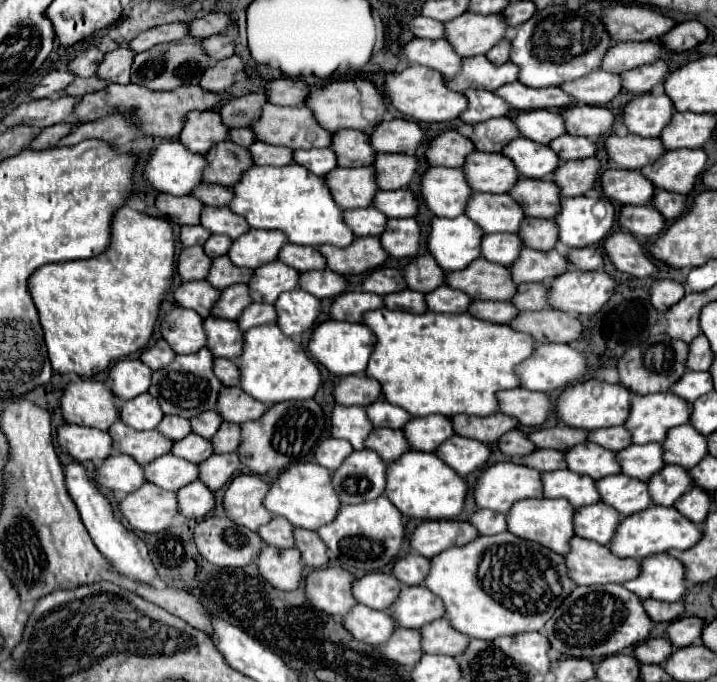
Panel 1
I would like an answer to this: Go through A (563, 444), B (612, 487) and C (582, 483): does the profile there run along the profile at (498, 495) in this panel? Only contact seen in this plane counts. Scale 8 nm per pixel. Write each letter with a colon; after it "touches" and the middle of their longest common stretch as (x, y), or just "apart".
A: apart
B: apart
C: touches (541, 484)

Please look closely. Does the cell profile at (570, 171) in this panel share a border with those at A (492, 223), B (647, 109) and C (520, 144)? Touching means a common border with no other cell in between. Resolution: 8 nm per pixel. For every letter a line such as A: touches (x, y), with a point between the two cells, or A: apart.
A: apart
B: apart
C: touches (554, 170)

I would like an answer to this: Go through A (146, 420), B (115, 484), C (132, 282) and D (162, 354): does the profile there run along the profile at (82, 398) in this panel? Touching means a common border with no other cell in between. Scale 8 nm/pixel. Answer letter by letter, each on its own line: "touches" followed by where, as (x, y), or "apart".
A: touches (118, 410)
B: apart
C: touches (84, 377)
D: apart

